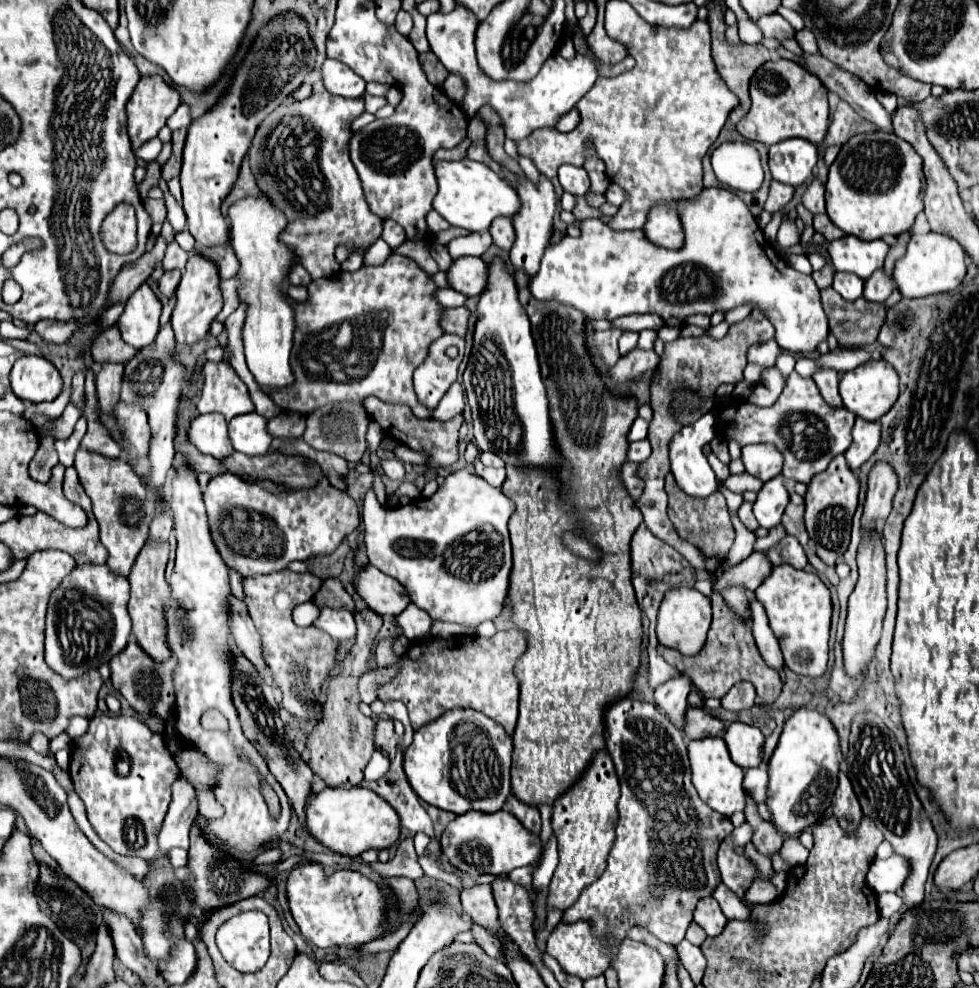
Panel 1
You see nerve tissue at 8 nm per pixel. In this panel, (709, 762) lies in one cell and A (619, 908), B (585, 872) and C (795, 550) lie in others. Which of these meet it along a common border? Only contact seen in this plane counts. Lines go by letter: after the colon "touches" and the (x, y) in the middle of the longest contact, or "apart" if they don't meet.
A: touches (696, 789)
B: apart
C: apart

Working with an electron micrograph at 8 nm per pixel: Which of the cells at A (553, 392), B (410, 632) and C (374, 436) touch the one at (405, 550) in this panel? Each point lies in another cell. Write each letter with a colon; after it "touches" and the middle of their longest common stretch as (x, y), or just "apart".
A: touches (509, 539)
B: touches (423, 609)
C: apart

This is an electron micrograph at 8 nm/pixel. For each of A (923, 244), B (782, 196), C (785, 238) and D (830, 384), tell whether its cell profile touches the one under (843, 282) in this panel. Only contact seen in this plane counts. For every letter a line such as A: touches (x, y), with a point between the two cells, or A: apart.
A: apart
B: apart
C: apart
D: apart

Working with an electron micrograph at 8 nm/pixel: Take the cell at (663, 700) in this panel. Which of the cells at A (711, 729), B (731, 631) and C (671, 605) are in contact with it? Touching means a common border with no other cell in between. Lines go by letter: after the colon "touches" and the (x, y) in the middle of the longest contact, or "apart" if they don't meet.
A: touches (683, 717)
B: touches (688, 676)
C: apart

